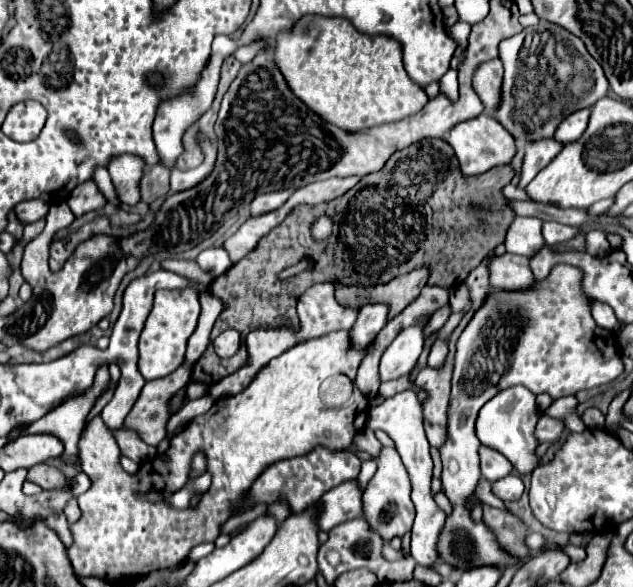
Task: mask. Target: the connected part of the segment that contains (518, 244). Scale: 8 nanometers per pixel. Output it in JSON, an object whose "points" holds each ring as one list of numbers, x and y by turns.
{"points":[[515,218,505,238,507,252,521,256,537,254,545,246,545,240,541,236,541,224,543,222,537,218]]}

